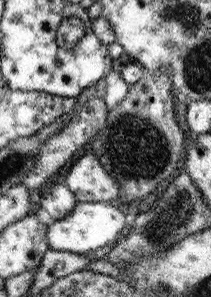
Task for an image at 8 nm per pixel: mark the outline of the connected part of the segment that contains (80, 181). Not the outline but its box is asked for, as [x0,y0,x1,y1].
[62,154,121,203]

